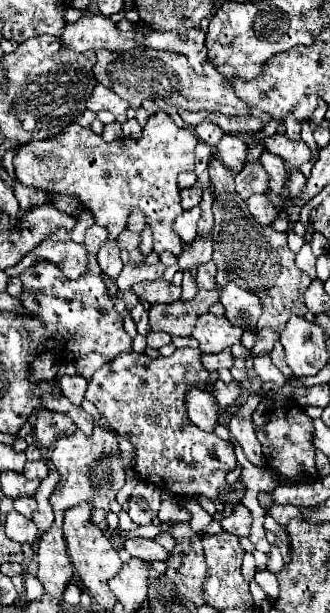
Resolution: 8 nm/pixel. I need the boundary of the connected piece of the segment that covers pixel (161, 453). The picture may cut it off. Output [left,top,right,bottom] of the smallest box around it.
[85,348,237,502]

